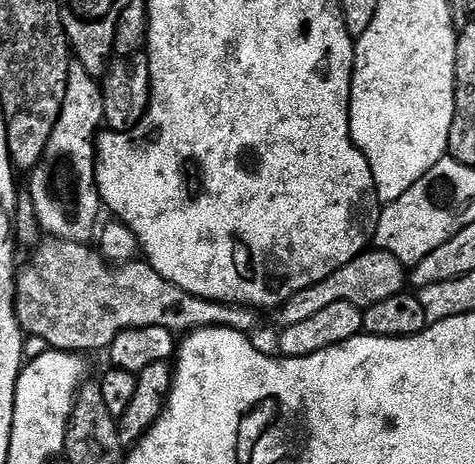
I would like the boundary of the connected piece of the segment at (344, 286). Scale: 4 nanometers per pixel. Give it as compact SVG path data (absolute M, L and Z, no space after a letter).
M371 248L369 251L361 253L352 263L340 267L328 279L316 283L310 289L300 291L292 295L292 299L285 301L277 310L279 326L285 327L292 323L301 323L303 319L309 319L310 316L316 315L316 311L328 307L328 303L352 303L356 308L365 311L372 307L372 303L380 303L392 295L403 292L408 285L408 269L400 263L390 253L382 249Z

